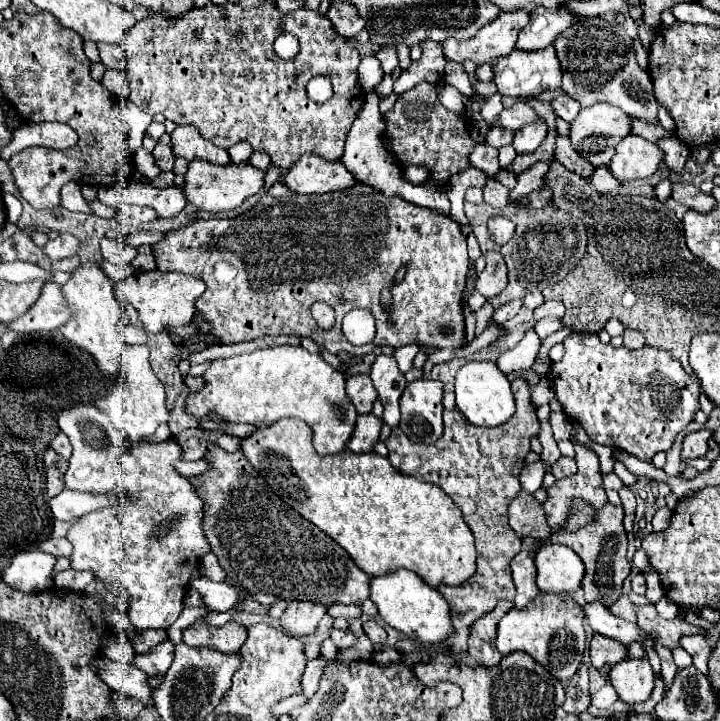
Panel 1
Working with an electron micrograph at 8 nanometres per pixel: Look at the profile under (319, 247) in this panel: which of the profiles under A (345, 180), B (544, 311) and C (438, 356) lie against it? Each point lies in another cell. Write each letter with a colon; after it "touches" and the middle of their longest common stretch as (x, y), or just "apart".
A: touches (313, 194)
B: apart
C: touches (449, 348)

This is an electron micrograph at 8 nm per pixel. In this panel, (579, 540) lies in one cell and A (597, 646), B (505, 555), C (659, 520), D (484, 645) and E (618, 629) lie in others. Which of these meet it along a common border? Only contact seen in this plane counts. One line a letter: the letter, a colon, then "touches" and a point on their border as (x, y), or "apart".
A: apart
B: apart
C: apart
D: apart
E: touches (598, 602)

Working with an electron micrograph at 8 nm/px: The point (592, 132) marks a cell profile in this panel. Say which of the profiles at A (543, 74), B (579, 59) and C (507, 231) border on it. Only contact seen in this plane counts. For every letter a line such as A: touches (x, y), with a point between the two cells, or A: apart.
A: apart
B: touches (611, 105)
C: apart

